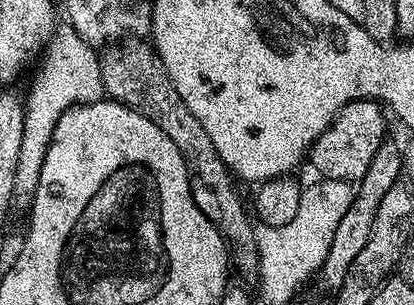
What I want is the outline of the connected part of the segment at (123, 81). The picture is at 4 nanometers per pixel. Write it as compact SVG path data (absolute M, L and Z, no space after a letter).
M130 40L125 44L113 45L106 52L100 58L103 91L113 101L152 120L152 124L156 124L156 128L160 128L160 132L164 132L164 136L168 136L168 140L172 140L172 144L180 148L186 171L190 173L190 191L196 208L200 208L200 212L208 216L211 226L226 239L233 269L237 273L239 270L242 274L253 275L258 268L258 249L254 239L255 223L248 213L247 203L246 206L242 203L242 198L234 187L235 175L231 174L224 160L220 160L220 152L216 152L208 132L204 132L200 120L196 120L196 116L188 112L188 104L180 100L180 92L176 92L172 80L168 80L168 72L157 50L145 41Z

